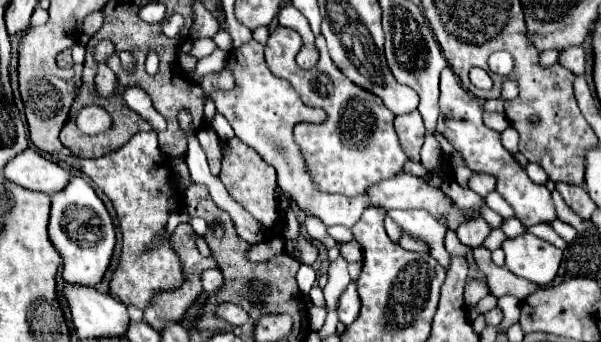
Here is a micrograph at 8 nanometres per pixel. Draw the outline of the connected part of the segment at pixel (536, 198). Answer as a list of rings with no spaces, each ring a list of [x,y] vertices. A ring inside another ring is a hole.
[[[446,67],[440,77],[440,119],[436,131],[452,143],[452,147],[462,155],[466,167],[496,177],[496,191],[512,205],[516,219],[520,219],[524,225],[550,223],[556,219],[556,209],[550,191],[544,185],[534,183],[526,175],[526,171],[516,163],[516,159],[502,147],[500,133],[488,129],[482,123],[480,103],[460,85],[460,79],[452,73],[450,67]]]

